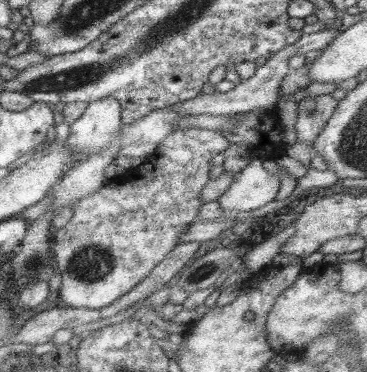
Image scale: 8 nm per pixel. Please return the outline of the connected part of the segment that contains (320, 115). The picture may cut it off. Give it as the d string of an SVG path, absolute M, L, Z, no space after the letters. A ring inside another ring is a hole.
M318 95L303 97L297 103L297 119L295 120L296 142L308 144L313 157L312 140L319 134L323 125L336 108L338 100L331 95Z

